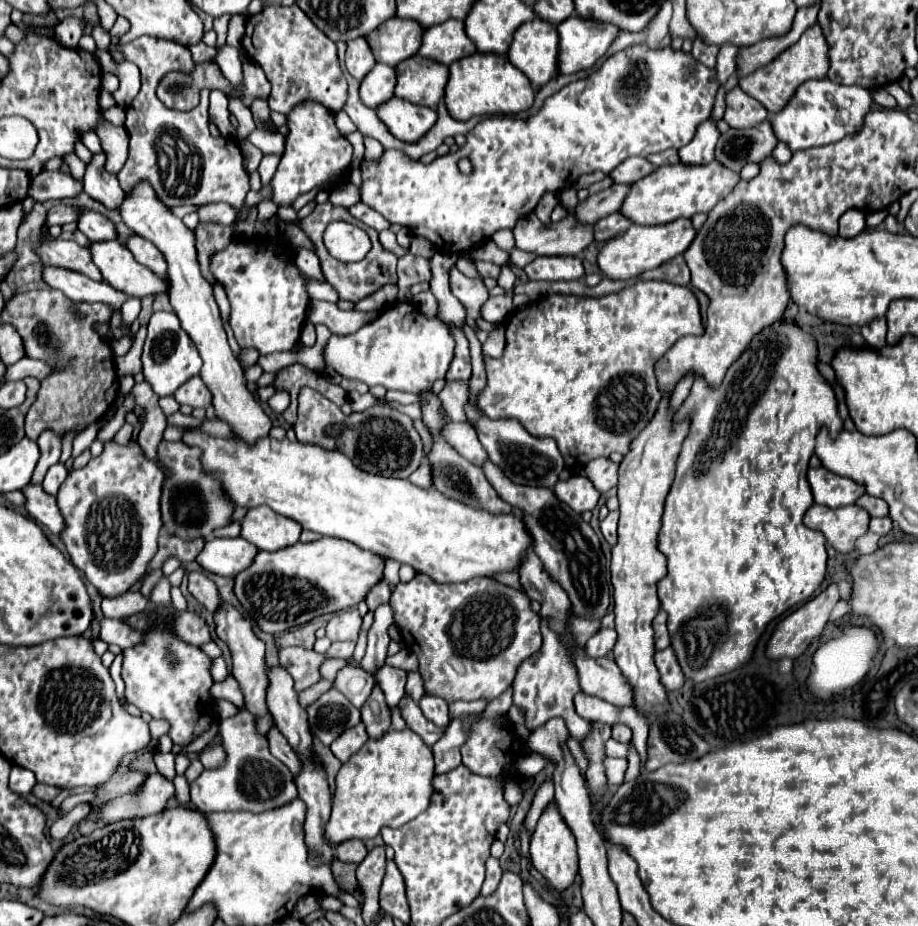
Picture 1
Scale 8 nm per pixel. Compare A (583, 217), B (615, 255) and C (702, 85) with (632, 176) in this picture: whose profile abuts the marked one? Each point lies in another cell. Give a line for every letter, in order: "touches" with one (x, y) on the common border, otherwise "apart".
A: touches (621, 183)
B: apart
C: touches (626, 159)

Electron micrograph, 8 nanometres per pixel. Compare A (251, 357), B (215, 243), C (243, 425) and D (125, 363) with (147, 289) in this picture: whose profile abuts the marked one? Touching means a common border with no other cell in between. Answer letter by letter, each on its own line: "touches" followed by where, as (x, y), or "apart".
A: apart
B: apart
C: touches (167, 284)
D: apart

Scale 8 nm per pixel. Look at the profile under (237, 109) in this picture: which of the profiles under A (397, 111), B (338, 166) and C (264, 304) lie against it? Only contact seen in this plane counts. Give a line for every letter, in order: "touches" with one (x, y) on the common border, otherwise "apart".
A: apart
B: apart
C: apart

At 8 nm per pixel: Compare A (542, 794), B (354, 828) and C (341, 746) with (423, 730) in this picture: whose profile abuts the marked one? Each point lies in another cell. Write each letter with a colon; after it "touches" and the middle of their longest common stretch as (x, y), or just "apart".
A: apart
B: touches (419, 736)
C: apart

